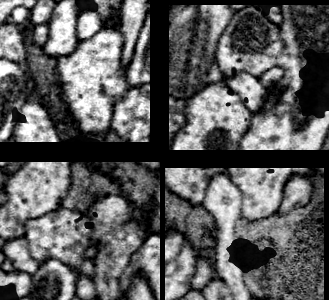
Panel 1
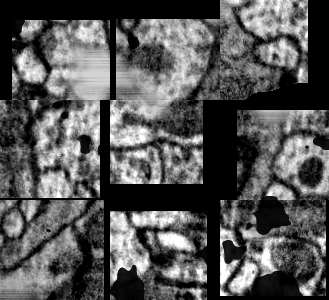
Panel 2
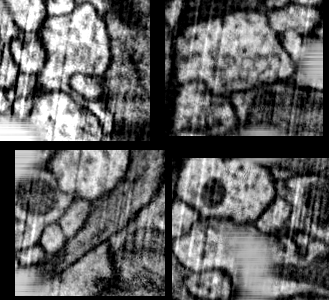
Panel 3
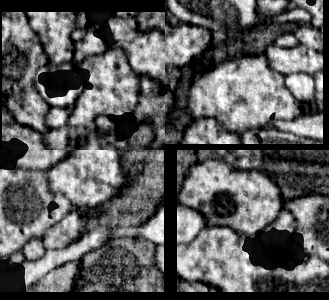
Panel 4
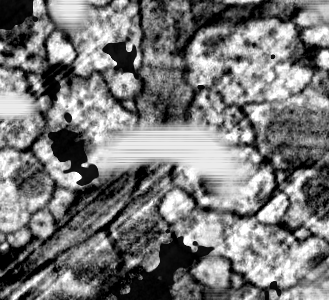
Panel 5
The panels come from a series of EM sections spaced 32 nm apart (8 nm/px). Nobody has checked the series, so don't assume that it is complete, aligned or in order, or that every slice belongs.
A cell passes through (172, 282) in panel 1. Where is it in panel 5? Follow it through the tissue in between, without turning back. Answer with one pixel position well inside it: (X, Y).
(88, 132)

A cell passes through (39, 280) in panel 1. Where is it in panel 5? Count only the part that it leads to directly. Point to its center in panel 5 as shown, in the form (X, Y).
(58, 47)

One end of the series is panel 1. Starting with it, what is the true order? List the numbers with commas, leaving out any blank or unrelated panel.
1, 4, 3, 2, 5

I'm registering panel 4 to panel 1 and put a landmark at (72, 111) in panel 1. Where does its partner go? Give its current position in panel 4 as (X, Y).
(210, 77)

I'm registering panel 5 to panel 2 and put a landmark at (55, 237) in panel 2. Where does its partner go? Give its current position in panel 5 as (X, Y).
(82, 241)

